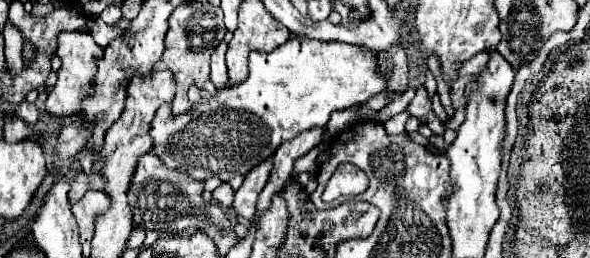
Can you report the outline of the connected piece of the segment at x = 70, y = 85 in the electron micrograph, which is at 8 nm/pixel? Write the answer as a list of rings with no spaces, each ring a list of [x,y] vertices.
[[[61,32],[59,34],[59,48],[57,56],[61,56],[61,68],[59,68],[59,80],[55,88],[49,92],[45,110],[51,116],[57,118],[71,118],[79,116],[81,112],[81,102],[87,96],[93,96],[93,84],[95,84],[95,74],[97,74],[97,60],[103,56],[103,48],[95,44],[89,32]]]

